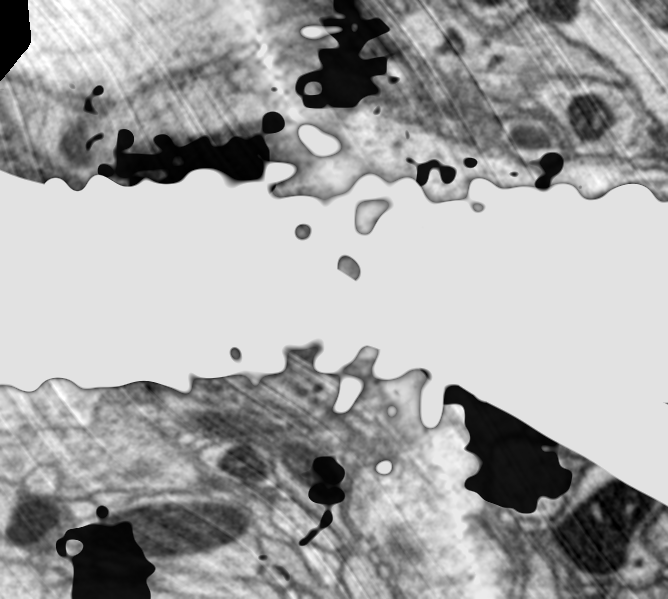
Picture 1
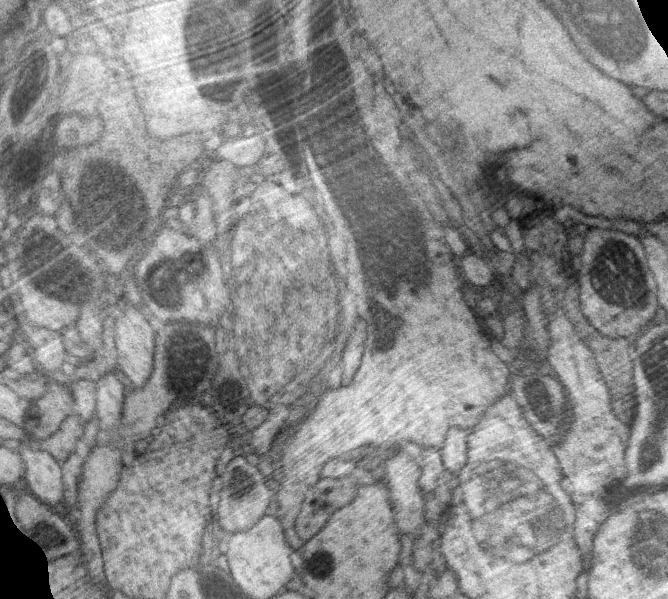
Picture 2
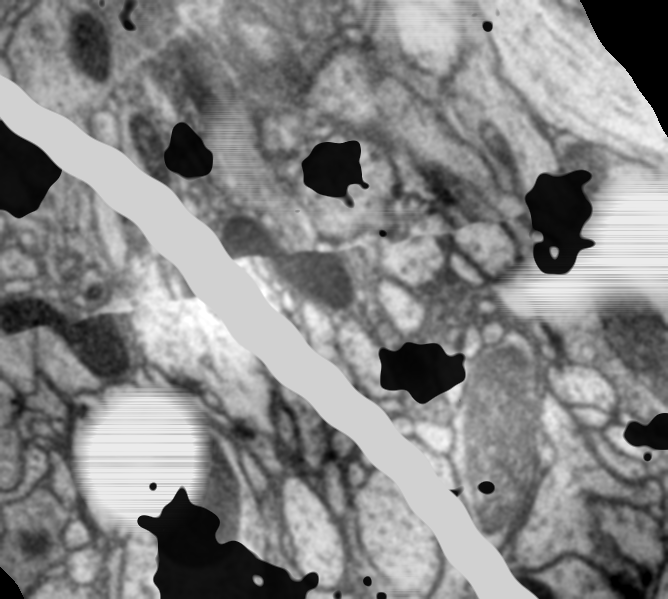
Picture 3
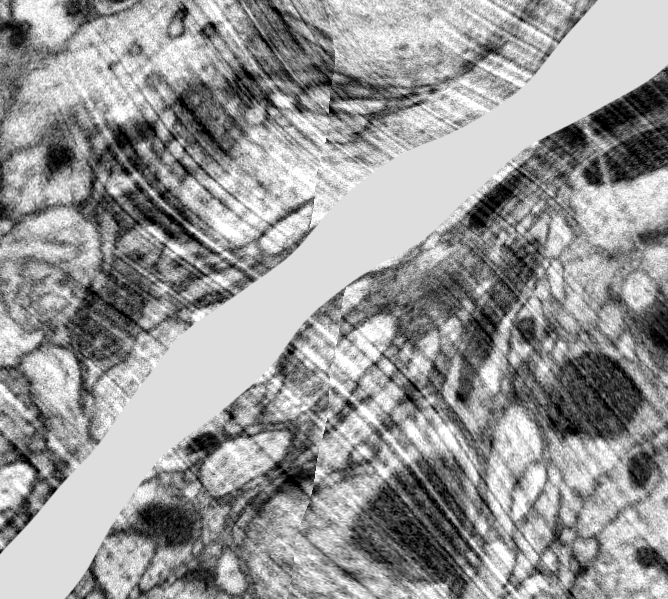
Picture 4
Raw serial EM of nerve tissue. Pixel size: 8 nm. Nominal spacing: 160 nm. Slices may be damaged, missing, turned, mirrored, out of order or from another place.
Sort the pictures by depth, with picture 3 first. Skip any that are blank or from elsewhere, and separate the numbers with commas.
3, 4, 1, 2

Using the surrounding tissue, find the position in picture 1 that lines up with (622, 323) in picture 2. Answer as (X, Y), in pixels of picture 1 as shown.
(513, 10)

